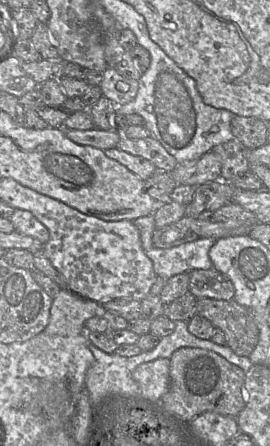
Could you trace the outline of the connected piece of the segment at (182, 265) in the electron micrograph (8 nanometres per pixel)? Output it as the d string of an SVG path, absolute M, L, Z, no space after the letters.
M153 215L140 217L132 222L139 229L142 248L151 259L157 277L167 280L180 273L212 268L209 250L216 239L200 238L172 248L156 248L152 243L152 235L156 229Z

